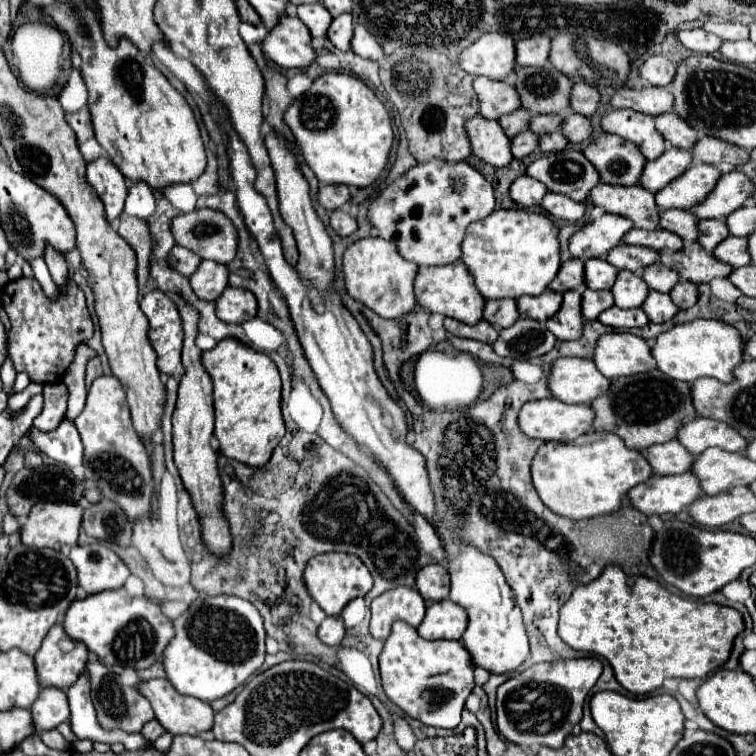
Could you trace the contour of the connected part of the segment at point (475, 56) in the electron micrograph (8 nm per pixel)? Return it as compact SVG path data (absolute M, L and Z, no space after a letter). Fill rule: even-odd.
M488 32L482 34L472 46L468 46L458 64L470 72L472 76L486 76L492 80L504 80L510 72L514 72L516 44L510 36Z

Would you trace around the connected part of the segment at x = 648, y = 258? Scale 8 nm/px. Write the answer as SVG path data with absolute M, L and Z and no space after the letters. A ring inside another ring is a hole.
M618 244L616 248L612 248L606 256L606 260L620 268L620 270L630 270L630 272L640 272L644 270L648 264L658 262L660 254L656 250L650 248L640 248L640 246L630 246L630 244Z

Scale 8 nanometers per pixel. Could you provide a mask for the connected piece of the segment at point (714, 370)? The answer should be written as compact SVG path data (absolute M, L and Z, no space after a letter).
M692 320L684 324L676 324L670 330L662 332L652 348L652 354L658 362L658 368L682 382L694 382L704 376L718 378L720 382L732 382L734 380L734 366L738 366L744 360L742 354L744 338L740 332L724 322L718 320Z

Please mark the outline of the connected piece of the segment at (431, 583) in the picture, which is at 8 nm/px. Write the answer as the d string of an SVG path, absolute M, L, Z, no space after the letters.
M440 564L424 566L416 576L416 590L426 602L446 600L450 592L450 578L446 568Z

